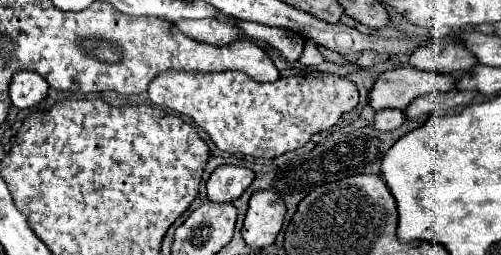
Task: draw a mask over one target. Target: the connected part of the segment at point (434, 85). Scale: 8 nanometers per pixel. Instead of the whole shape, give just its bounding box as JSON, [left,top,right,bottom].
[369,67,455,111]

